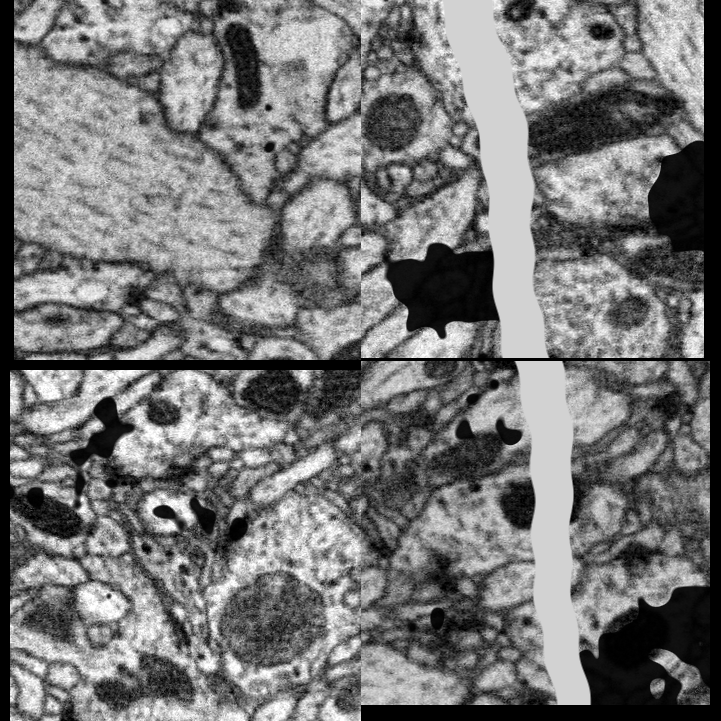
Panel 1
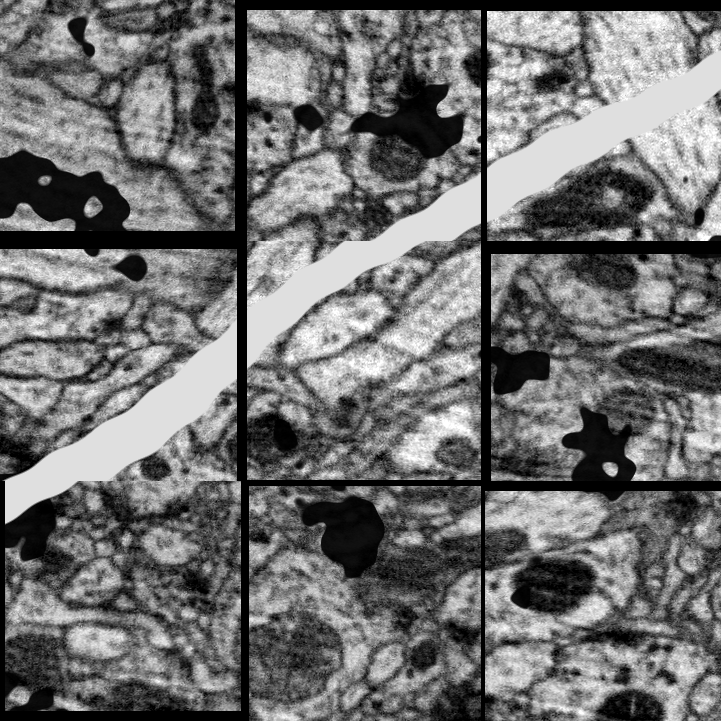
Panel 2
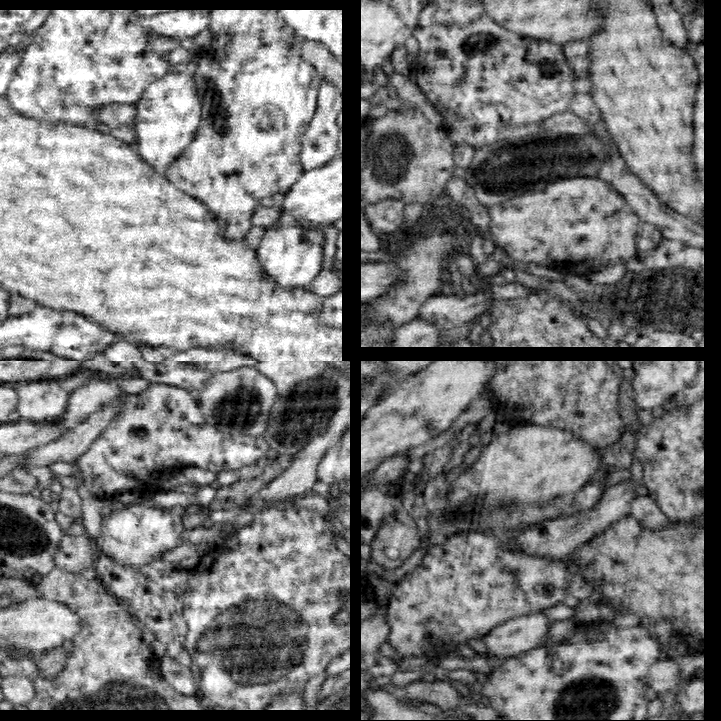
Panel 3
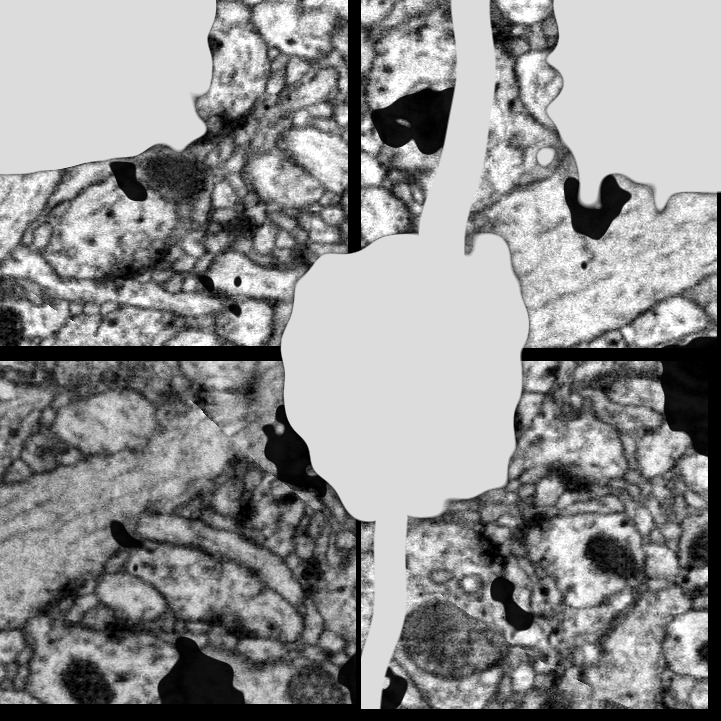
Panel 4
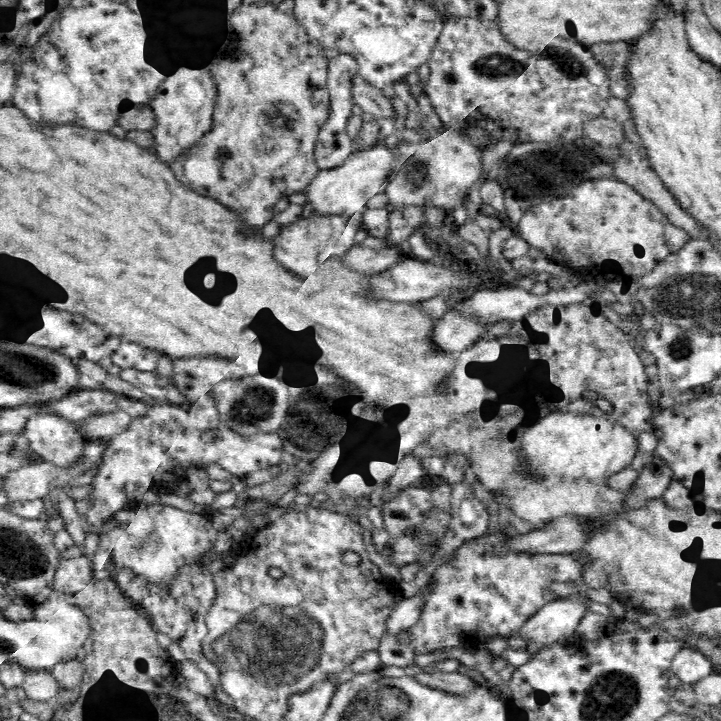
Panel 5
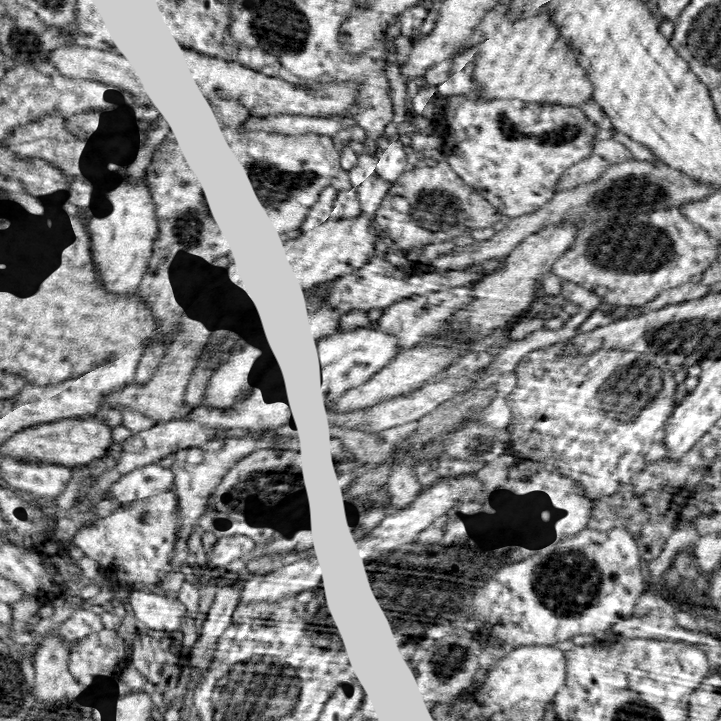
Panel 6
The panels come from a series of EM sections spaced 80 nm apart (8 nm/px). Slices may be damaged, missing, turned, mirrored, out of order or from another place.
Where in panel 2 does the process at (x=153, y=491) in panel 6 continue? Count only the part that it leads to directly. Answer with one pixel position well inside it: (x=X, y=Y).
(x=121, y=401)

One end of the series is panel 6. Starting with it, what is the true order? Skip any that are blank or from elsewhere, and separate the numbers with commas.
6, 2, 1, 3, 5, 4

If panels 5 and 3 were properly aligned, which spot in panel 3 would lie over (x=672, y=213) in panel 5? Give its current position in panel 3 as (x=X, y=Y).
(x=646, y=209)

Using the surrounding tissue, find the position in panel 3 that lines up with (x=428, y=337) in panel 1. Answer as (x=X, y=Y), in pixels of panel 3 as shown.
(x=419, y=382)

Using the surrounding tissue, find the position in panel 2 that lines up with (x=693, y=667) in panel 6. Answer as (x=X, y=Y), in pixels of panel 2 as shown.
(x=692, y=661)

